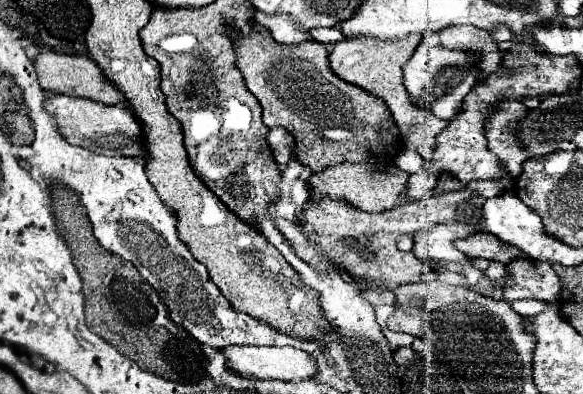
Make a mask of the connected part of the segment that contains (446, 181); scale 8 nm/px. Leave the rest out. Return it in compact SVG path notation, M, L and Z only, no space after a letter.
M440 174L438 178L438 186L434 188L434 196L440 196L444 192L456 192L456 190L464 190L464 182L460 182L458 178L450 176L450 174Z

